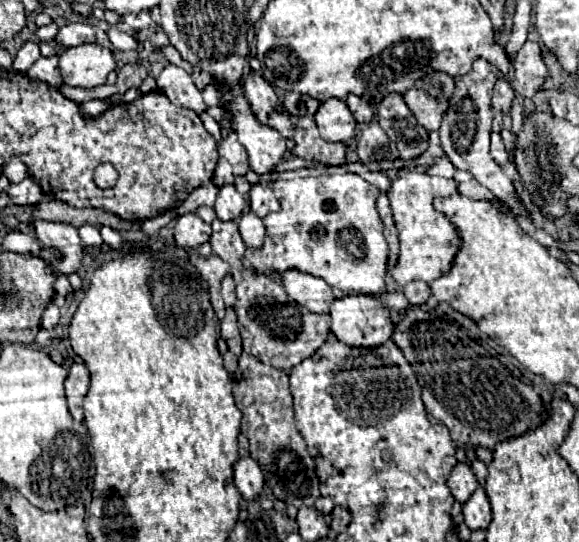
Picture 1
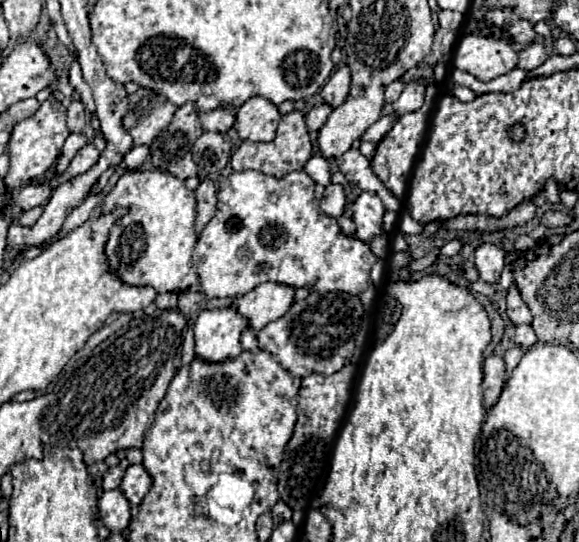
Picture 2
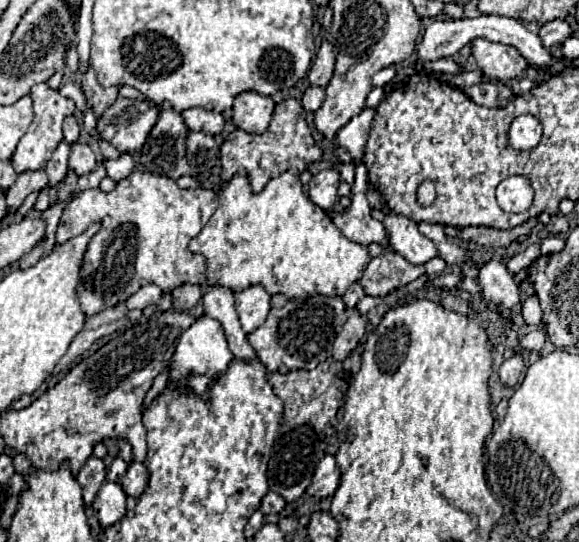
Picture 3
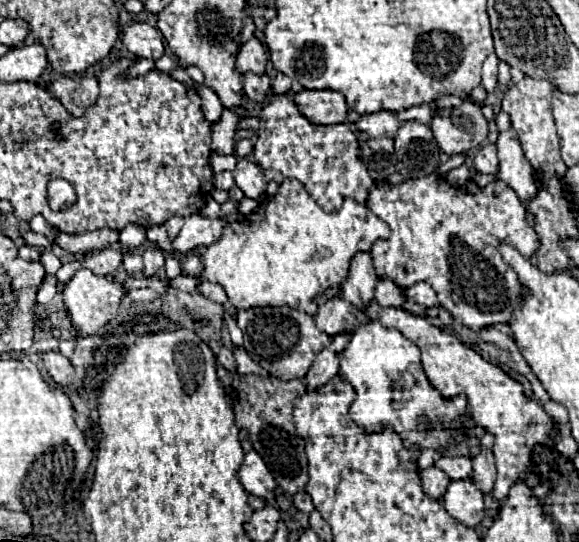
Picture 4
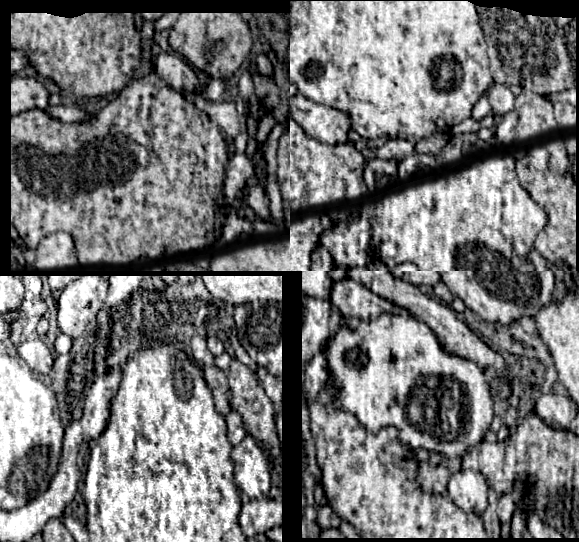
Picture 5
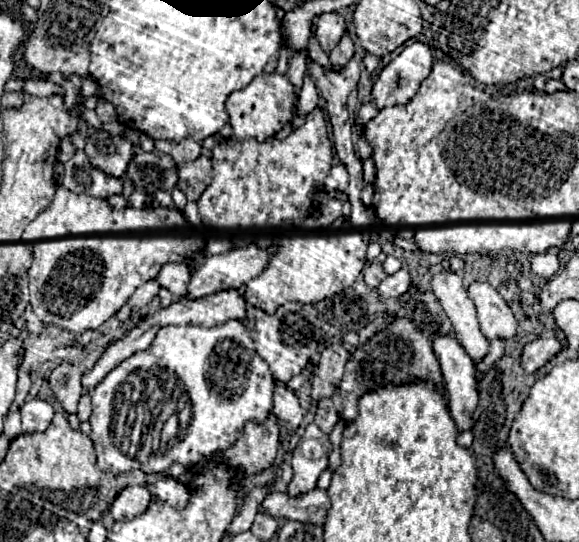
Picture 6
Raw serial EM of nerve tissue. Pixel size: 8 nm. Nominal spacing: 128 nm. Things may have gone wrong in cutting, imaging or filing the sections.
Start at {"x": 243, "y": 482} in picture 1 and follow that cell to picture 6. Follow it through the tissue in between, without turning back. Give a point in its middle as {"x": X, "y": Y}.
{"x": 310, "y": 455}

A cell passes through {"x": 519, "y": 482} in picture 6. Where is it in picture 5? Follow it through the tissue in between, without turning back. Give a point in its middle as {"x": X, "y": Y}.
{"x": 16, "y": 527}

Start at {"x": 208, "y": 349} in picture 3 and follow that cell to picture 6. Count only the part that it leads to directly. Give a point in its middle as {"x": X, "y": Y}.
{"x": 190, "y": 393}

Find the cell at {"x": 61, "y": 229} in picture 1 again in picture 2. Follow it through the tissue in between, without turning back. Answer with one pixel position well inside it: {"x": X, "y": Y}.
{"x": 489, "y": 260}

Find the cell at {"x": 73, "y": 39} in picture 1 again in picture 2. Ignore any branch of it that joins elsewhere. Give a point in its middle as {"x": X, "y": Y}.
{"x": 523, "y": 32}

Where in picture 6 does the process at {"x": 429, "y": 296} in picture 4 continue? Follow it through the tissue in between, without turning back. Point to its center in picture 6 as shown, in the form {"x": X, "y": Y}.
{"x": 175, "y": 277}

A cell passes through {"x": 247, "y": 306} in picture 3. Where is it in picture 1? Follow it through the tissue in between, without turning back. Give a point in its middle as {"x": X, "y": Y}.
{"x": 311, "y": 292}

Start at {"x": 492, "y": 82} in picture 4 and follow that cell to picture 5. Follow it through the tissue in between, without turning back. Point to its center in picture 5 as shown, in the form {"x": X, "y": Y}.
{"x": 479, "y": 112}

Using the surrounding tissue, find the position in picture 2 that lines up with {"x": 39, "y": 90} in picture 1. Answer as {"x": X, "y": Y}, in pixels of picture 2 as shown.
{"x": 531, "y": 87}

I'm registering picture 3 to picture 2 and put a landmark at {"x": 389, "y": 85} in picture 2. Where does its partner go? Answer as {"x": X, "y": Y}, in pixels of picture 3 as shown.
{"x": 371, "y": 78}

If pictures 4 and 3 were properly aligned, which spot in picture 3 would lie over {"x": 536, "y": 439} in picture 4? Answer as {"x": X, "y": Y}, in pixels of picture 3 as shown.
{"x": 42, "y": 439}

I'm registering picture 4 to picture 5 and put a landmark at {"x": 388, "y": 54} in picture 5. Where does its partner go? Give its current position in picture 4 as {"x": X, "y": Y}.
{"x": 388, "y": 36}

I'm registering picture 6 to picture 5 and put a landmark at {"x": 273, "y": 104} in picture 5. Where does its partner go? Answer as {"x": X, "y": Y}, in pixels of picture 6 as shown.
{"x": 320, "y": 91}

